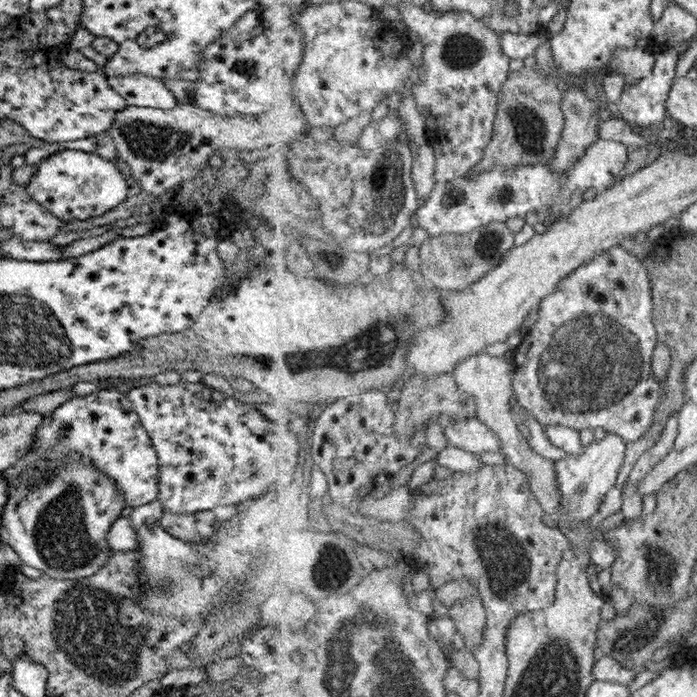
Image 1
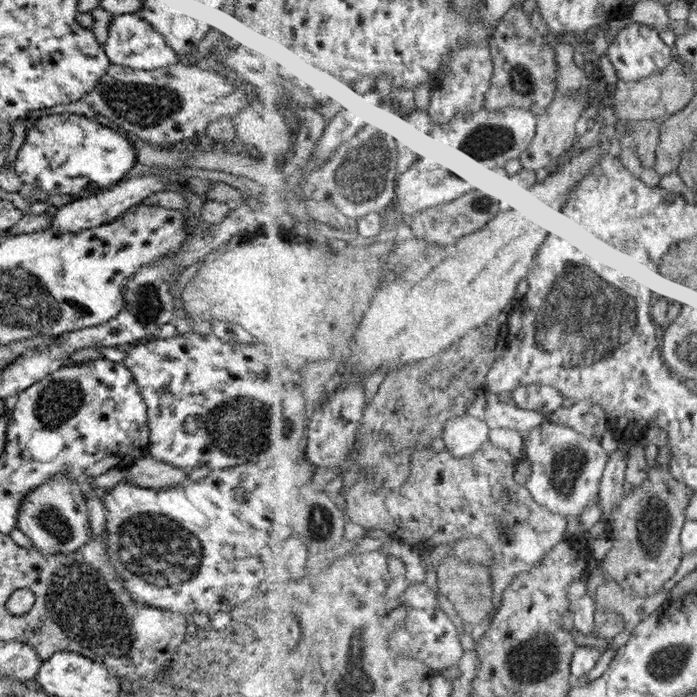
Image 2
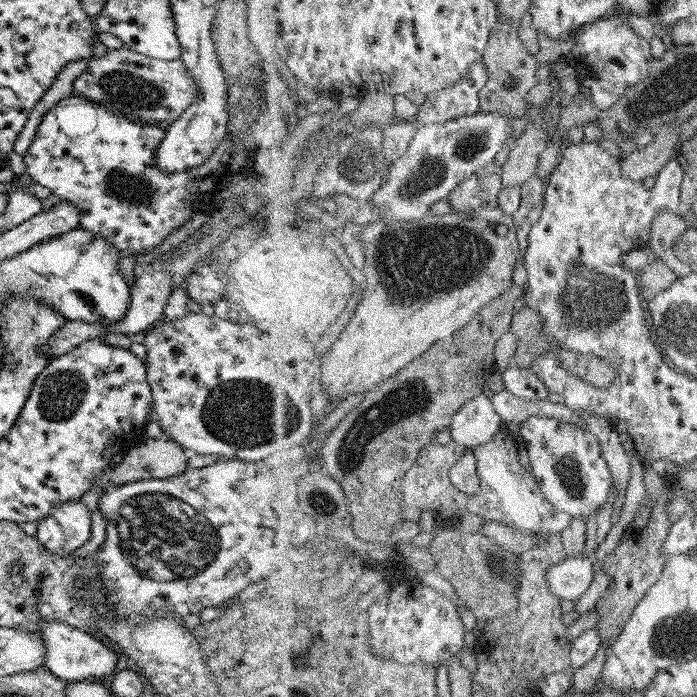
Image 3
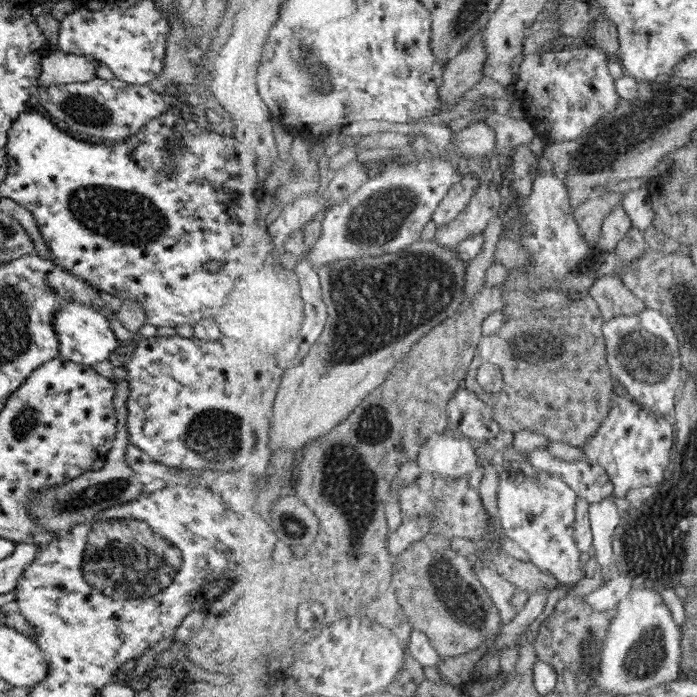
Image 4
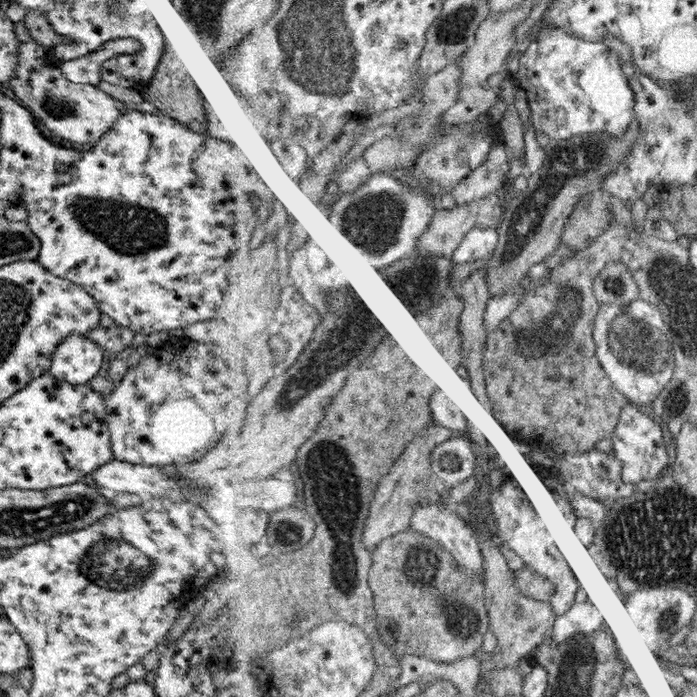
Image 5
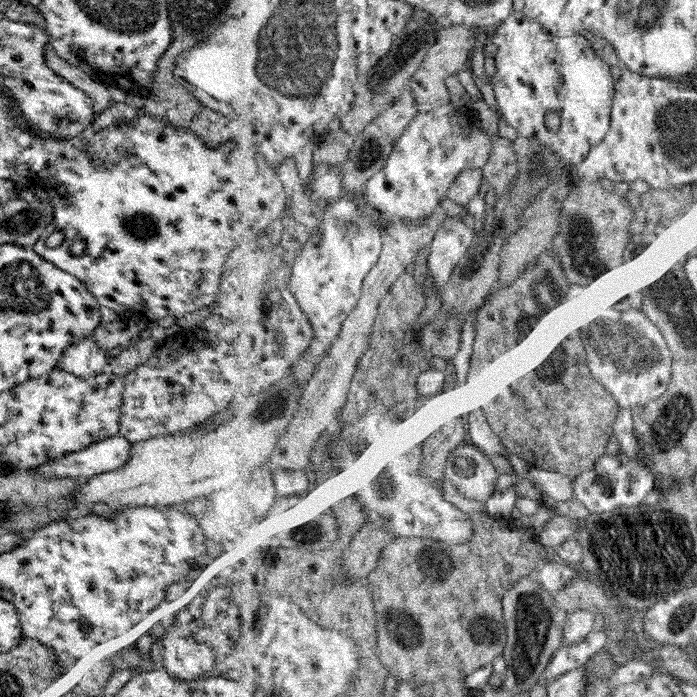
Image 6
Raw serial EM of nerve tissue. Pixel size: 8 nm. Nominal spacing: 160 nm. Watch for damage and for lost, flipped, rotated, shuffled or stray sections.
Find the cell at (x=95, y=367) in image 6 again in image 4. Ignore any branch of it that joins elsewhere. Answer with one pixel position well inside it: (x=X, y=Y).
(x=84, y=337)

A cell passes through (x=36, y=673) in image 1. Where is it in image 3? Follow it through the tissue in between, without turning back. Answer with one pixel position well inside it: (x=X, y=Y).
(x=1, y=653)

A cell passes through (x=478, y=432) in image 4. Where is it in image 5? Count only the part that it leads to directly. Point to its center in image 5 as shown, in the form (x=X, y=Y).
(x=445, y=403)

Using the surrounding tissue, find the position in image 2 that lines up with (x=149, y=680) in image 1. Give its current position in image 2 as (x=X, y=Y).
(x=143, y=644)

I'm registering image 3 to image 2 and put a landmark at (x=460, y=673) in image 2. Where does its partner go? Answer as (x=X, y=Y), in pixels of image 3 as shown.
(x=468, y=656)

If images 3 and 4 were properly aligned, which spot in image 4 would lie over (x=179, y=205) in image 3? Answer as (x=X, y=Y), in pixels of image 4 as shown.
(x=152, y=228)

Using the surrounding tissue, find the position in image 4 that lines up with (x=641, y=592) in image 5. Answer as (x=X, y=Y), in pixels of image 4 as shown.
(x=633, y=598)

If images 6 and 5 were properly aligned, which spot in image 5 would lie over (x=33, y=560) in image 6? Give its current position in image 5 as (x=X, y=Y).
(x=30, y=570)

